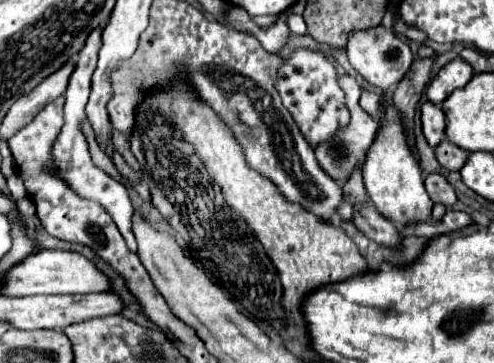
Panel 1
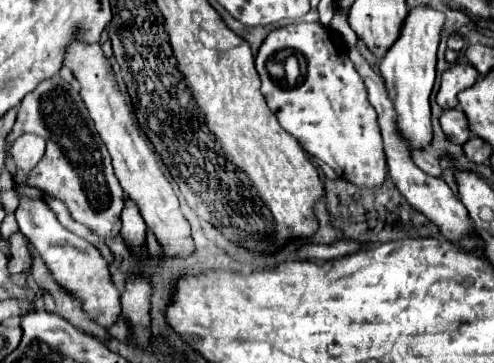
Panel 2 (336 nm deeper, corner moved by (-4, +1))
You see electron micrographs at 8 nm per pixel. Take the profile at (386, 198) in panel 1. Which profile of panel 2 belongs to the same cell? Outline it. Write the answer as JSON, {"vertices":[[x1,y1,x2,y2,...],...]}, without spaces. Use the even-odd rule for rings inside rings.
{"vertices":[[418,6,408,12,408,18,402,26,400,38,380,62,380,74,384,78,388,96,392,98,396,110,396,128,398,134,408,142,412,150,424,150,432,144,432,124,430,124,430,94,436,80,436,50,440,42,440,30,444,24,444,14,430,8]]}

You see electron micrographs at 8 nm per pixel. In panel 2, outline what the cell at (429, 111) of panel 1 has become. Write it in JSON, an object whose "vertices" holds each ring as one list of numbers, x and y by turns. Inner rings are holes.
{"vertices":[[460,108,444,110,440,116,440,126,452,144,464,144,470,138,466,116]]}

